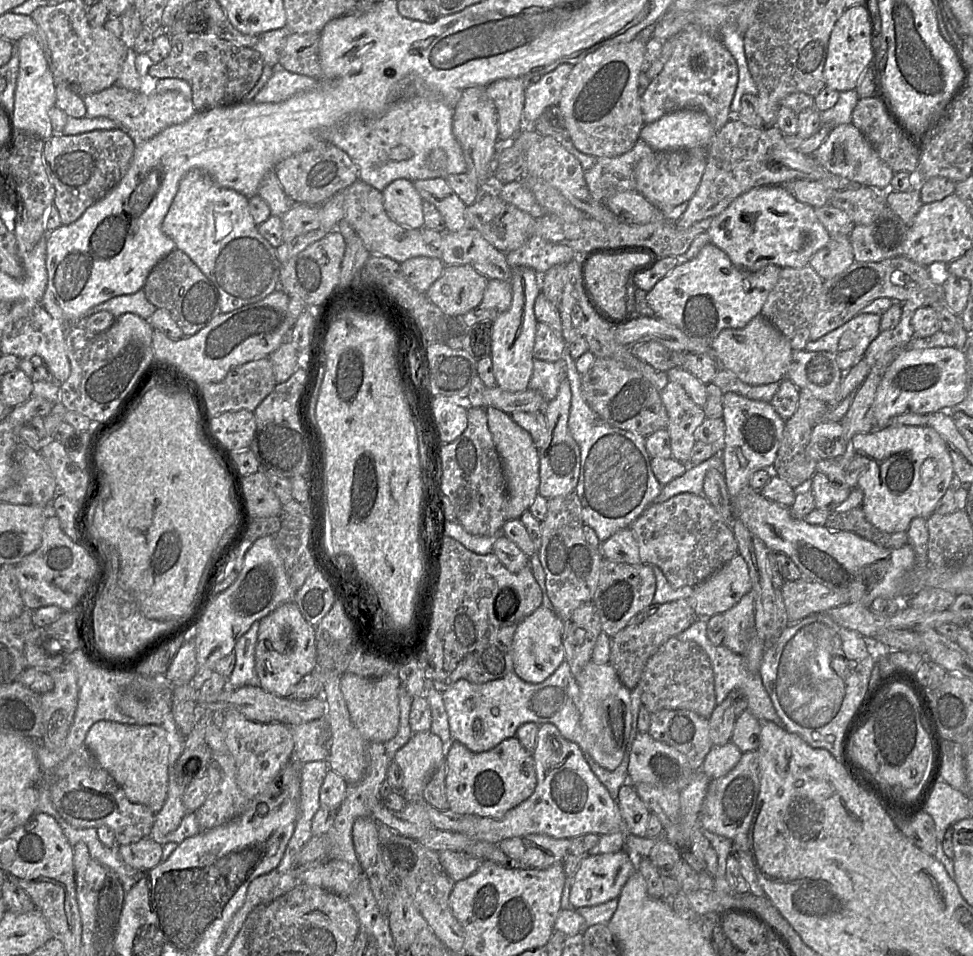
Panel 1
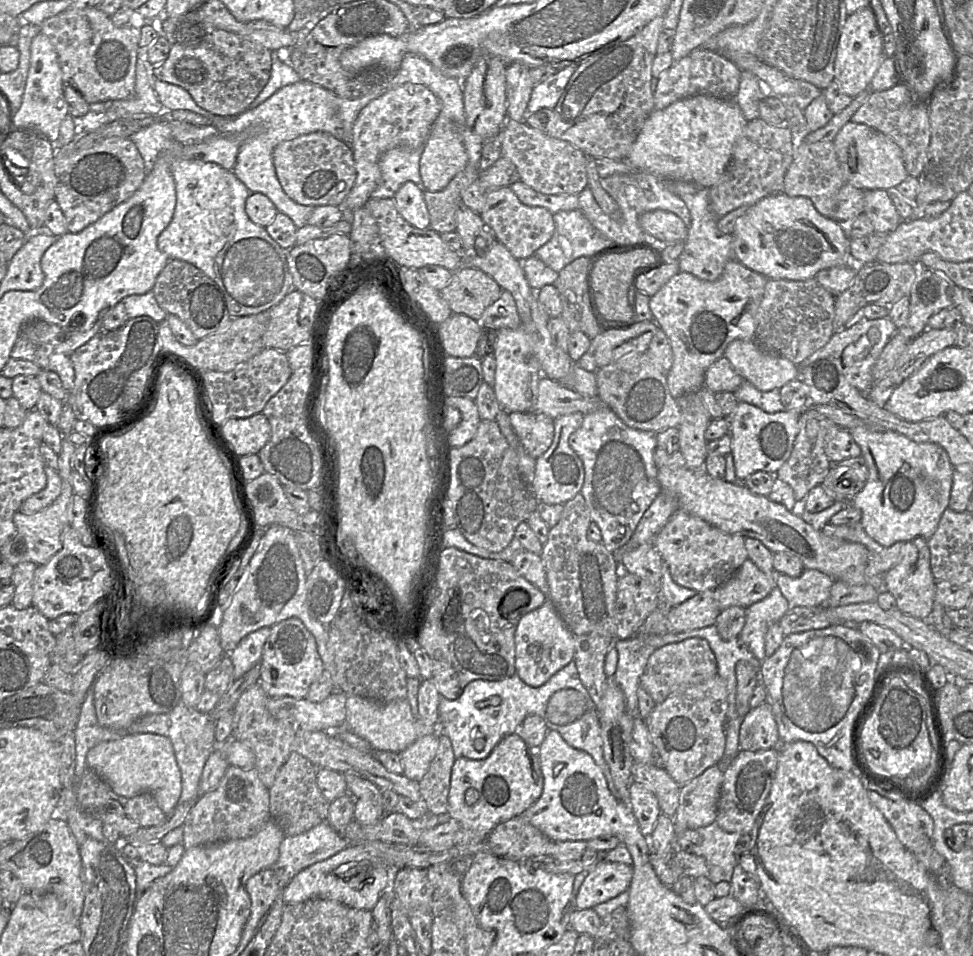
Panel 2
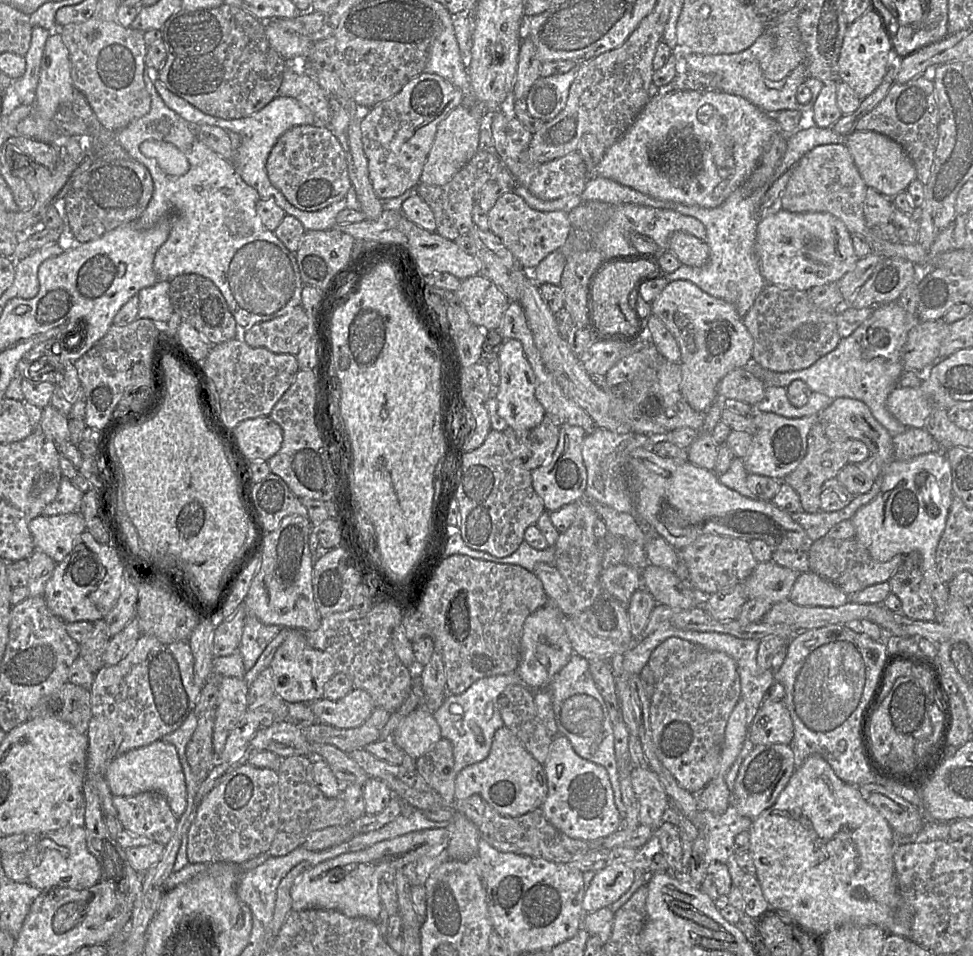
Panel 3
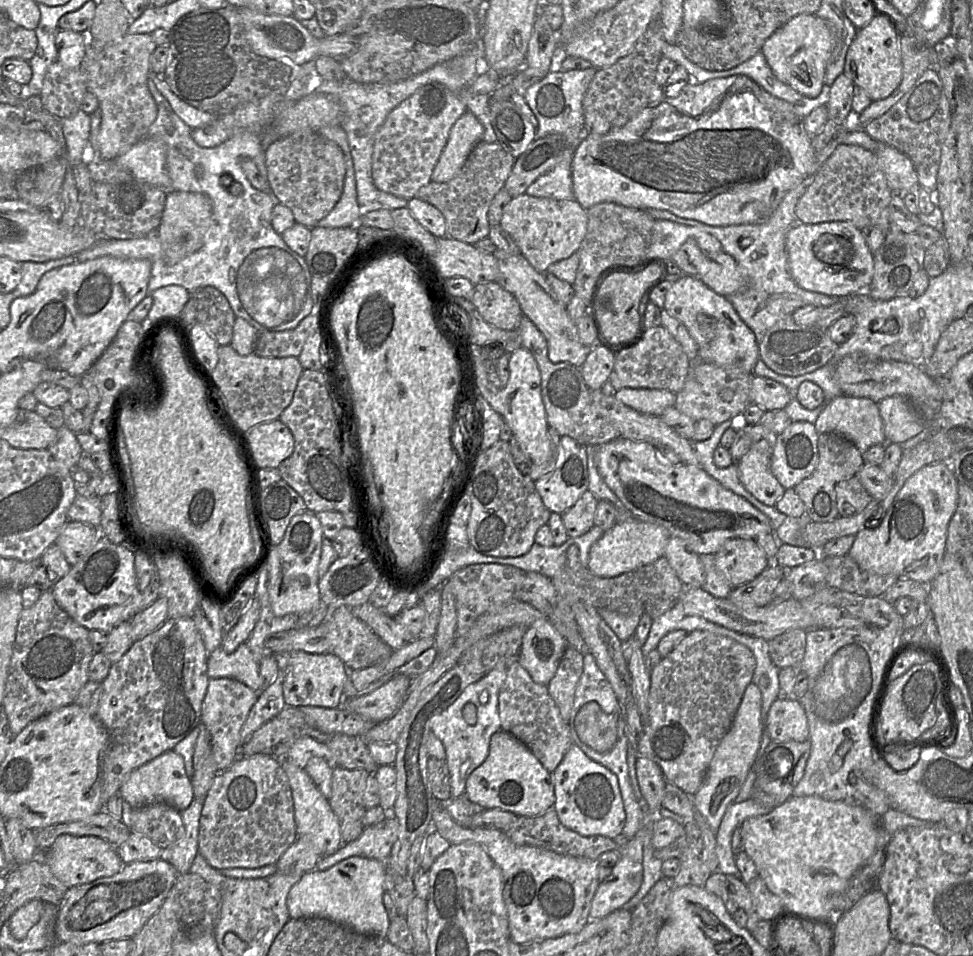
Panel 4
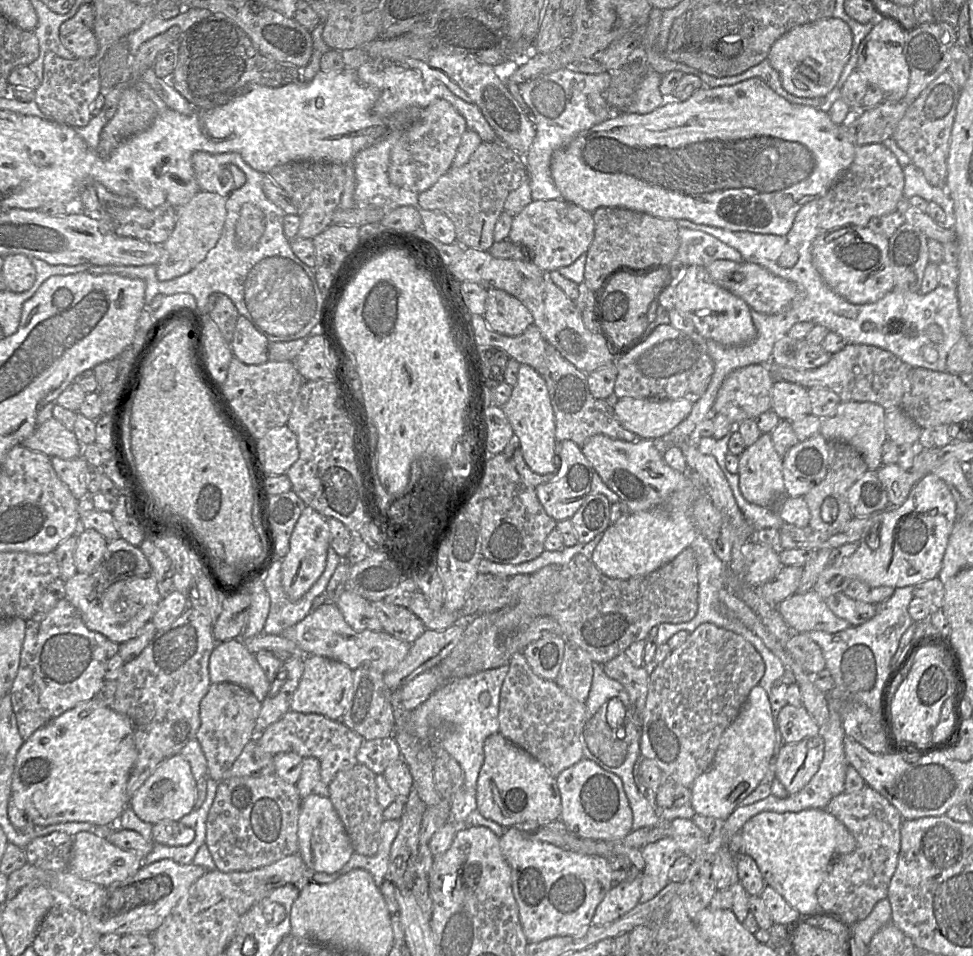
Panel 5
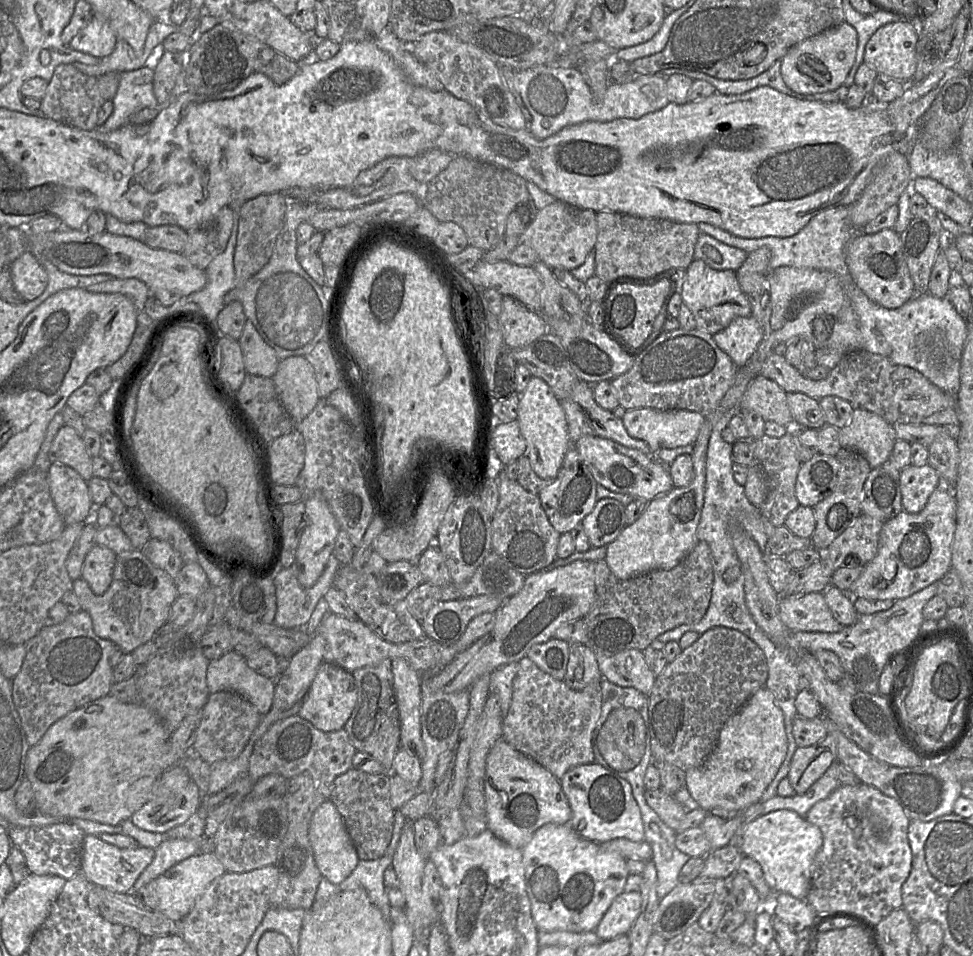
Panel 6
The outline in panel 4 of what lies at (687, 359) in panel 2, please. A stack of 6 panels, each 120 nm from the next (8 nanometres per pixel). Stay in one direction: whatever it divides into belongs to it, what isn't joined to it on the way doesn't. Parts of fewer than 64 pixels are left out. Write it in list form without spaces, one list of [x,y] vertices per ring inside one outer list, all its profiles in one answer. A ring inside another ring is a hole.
[[[685,275],[667,291],[664,310],[688,329],[698,346],[698,357],[705,363],[753,372],[759,360],[759,348],[754,332],[742,321],[731,302],[699,278]]]

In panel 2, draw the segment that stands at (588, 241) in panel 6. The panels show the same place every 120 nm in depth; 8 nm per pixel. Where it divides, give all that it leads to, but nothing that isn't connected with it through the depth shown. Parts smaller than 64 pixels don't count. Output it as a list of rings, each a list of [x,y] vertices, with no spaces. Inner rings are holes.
[[[510,187],[485,192],[485,204],[480,217],[492,229],[496,239],[518,260],[533,256],[538,248],[550,240],[555,231],[553,214],[549,210],[523,204]]]

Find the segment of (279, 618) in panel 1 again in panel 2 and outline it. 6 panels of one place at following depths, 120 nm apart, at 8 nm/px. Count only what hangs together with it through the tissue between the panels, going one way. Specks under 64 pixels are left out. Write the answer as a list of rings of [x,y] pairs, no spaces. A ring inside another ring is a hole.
[[[291,617],[271,626],[261,656],[259,683],[268,697],[306,697],[311,684],[324,672],[314,636],[301,620]]]

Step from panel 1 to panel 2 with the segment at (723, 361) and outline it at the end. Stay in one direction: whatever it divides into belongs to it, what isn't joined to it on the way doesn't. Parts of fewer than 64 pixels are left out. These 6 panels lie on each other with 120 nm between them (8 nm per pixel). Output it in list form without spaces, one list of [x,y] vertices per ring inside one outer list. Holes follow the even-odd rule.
[[[734,340],[726,348],[724,356],[729,360],[735,371],[758,390],[766,392],[780,389],[788,382],[799,377],[799,365],[788,359],[762,350],[755,340]]]

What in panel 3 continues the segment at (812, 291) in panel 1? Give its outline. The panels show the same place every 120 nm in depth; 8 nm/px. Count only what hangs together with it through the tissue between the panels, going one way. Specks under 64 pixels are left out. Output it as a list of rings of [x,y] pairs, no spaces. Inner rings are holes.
[[[767,283],[743,317],[743,323],[754,341],[753,361],[775,372],[810,367],[838,346],[841,337],[837,330],[837,314],[817,308],[811,302],[808,291]]]

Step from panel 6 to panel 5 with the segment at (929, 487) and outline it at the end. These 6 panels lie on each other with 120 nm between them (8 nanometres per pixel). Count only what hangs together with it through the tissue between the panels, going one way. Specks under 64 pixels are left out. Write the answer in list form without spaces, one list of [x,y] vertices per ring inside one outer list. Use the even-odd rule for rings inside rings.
[[[897,464],[882,465],[876,472],[886,489],[891,507],[903,505],[916,484],[914,475]]]

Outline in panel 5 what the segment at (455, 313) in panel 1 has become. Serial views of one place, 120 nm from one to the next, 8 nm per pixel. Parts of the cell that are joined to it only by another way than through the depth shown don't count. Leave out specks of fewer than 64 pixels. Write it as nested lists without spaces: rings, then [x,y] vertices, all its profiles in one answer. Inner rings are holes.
[[[500,289],[487,290],[484,318],[493,331],[515,337],[533,325],[531,312],[515,296]]]

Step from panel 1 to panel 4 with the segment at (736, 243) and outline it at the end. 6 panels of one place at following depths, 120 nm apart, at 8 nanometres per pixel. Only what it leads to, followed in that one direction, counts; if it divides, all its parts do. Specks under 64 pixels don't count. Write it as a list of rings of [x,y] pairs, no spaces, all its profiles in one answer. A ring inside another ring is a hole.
[[[846,221],[804,224],[799,222],[786,235],[788,266],[793,280],[801,288],[835,298],[867,293],[874,274],[874,254],[868,248],[862,230]]]

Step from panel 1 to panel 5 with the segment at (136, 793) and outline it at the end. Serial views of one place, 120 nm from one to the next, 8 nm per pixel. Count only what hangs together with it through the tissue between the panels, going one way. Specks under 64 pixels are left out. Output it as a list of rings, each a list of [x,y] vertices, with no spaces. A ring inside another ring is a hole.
[[[179,754],[162,761],[143,785],[130,798],[129,806],[139,819],[155,824],[163,820],[180,821],[188,815],[197,800],[196,780],[189,763]]]

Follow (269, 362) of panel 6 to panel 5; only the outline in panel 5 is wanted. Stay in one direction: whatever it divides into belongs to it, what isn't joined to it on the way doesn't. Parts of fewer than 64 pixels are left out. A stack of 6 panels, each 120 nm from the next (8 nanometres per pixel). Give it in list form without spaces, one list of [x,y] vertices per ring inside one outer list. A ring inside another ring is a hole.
[[[242,315],[237,320],[230,344],[233,355],[245,364],[259,365],[269,360],[269,340],[255,328],[249,319]]]

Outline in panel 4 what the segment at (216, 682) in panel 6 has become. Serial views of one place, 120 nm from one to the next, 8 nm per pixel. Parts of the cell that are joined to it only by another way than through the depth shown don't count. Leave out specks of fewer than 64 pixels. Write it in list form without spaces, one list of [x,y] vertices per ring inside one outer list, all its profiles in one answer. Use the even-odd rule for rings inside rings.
[[[241,643],[232,653],[218,647],[209,654],[207,668],[209,678],[233,678],[257,693],[263,689],[258,657],[247,643]]]

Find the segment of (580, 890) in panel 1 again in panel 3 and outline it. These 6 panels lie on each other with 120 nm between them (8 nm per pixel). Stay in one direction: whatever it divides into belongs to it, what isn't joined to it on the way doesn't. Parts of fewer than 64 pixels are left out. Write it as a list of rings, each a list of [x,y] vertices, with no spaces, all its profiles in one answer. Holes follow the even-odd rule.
[[[608,863],[597,871],[587,886],[583,909],[593,913],[601,908],[609,907],[631,887],[635,879],[635,871],[625,863]]]

